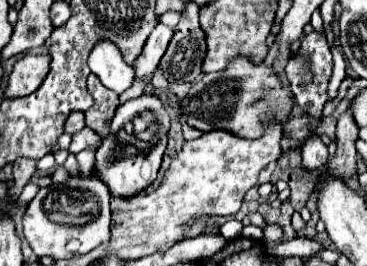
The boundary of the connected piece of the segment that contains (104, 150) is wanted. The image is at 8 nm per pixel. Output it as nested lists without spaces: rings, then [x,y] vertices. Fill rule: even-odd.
[[[143,93],[135,99],[125,101],[123,105],[117,107],[113,123],[111,123],[111,133],[107,139],[103,139],[103,145],[97,149],[97,171],[101,173],[101,179],[105,181],[105,185],[109,187],[111,195],[121,195],[121,197],[131,197],[139,191],[143,191],[147,185],[151,185],[157,177],[157,171],[161,167],[161,157],[167,149],[167,133],[171,127],[171,119],[169,119],[169,111],[167,105],[157,97],[157,95],[149,95]],[[143,111],[153,111],[155,113],[155,135],[151,139],[151,147],[141,147],[137,143],[137,135],[131,135],[131,121],[141,115]]]

